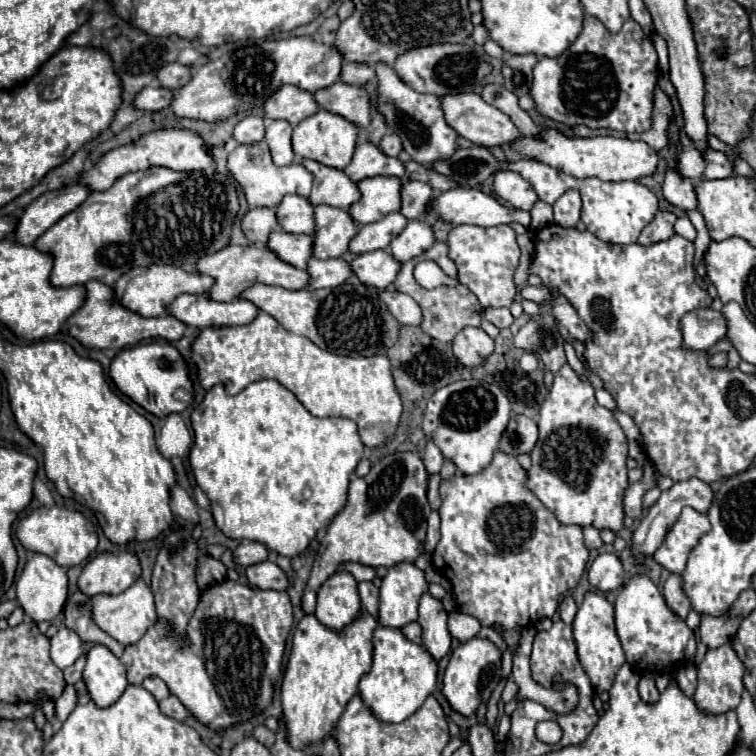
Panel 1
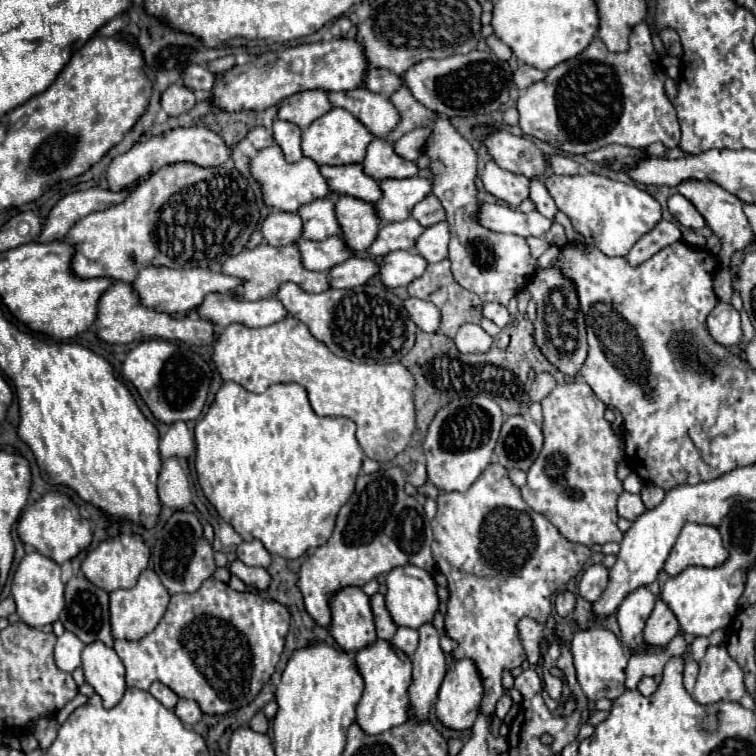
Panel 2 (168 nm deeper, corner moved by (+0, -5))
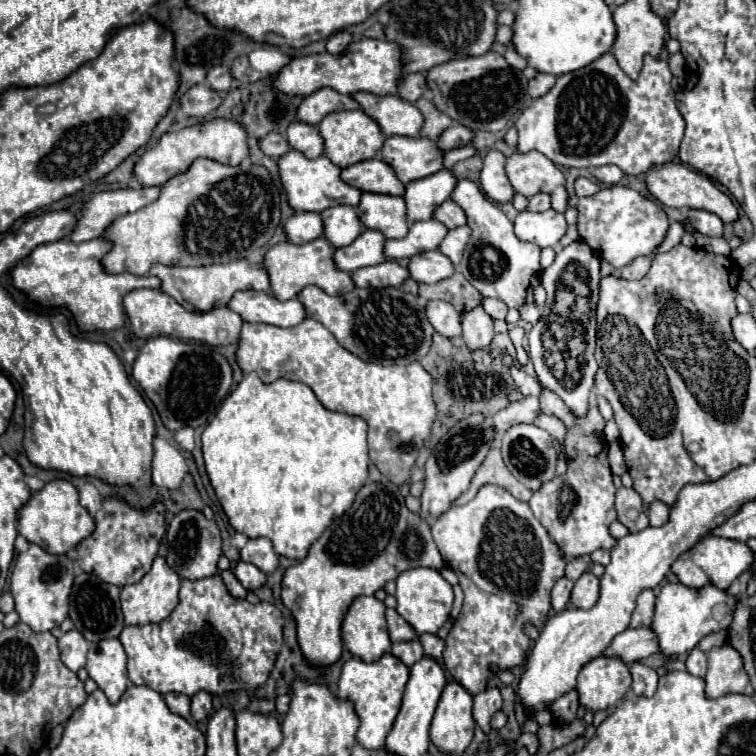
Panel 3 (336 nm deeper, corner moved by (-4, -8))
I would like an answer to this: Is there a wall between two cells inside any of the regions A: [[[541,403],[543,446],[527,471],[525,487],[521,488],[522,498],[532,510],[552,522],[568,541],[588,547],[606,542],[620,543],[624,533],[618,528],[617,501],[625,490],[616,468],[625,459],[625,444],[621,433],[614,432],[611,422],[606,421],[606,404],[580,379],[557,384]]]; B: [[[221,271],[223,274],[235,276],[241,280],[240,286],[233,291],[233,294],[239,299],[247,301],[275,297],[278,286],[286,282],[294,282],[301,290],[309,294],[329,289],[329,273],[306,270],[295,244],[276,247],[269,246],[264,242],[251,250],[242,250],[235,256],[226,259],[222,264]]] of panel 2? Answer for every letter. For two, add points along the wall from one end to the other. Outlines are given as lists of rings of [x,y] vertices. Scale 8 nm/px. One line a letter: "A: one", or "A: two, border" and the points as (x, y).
A: one
B: one

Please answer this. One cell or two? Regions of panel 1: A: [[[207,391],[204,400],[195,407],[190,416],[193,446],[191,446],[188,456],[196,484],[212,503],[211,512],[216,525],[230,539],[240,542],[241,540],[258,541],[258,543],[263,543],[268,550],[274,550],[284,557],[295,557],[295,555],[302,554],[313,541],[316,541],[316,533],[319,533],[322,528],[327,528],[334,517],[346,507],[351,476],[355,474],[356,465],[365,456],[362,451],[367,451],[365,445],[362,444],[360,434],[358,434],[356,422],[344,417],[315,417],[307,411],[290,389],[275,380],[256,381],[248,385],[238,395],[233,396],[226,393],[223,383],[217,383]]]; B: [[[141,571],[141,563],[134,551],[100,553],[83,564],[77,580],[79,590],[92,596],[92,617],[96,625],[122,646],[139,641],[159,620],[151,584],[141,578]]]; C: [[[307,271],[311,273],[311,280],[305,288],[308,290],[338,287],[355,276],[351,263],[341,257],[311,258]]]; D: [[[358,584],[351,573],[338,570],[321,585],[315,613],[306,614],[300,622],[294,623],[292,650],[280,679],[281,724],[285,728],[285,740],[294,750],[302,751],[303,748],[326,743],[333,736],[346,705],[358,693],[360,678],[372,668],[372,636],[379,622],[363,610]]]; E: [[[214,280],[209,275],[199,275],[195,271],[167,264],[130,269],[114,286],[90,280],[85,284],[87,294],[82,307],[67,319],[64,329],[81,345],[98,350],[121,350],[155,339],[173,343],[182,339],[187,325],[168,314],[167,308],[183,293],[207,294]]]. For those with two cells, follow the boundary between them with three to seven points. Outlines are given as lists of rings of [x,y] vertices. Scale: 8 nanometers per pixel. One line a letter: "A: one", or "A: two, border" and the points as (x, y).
A: one
B: two, border (140, 578), (134, 580), (122, 592), (116, 594), (99, 593), (92, 596)
C: one
D: two, border (363, 610), (351, 623), (338, 631), (325, 626), (314, 614)
E: two, border (113, 286), (115, 296), (133, 312), (148, 317), (167, 314)

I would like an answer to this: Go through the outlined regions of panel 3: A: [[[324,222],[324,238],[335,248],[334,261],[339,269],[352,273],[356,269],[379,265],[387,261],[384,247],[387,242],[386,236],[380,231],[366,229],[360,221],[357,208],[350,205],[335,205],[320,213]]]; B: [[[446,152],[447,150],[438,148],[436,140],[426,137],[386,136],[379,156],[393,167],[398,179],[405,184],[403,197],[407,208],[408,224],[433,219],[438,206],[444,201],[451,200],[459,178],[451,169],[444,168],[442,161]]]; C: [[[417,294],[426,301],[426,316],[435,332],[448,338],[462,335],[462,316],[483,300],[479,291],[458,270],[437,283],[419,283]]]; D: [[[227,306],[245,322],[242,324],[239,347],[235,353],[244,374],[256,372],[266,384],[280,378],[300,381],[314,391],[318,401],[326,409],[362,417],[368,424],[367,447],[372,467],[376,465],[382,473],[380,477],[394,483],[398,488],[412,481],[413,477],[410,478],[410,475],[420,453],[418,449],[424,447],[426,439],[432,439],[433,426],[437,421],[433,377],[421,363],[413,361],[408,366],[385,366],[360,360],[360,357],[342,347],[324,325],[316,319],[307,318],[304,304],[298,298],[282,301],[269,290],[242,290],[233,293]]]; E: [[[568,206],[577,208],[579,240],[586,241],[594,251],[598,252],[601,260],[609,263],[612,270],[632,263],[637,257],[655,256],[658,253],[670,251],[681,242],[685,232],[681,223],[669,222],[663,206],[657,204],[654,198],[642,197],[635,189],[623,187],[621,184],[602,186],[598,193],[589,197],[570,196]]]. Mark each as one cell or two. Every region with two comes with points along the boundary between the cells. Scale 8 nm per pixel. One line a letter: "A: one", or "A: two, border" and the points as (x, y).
A: two, border (365, 228), (352, 242), (335, 248)
B: two, border (443, 168), (422, 178), (410, 180), (405, 184)
C: two, border (426, 301), (433, 299), (445, 300), (461, 316)
D: two, border (306, 318), (293, 326), (287, 327), (266, 322), (245, 322)
E: two, border (670, 222), (663, 240), (655, 249), (653, 255)

